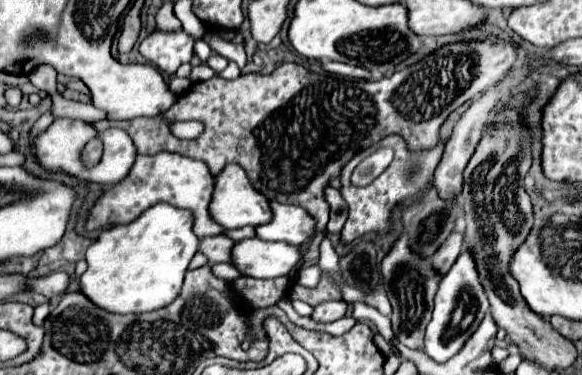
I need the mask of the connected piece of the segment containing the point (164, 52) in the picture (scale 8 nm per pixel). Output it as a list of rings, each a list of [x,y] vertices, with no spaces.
[[[154,31],[138,45],[140,53],[168,75],[174,75],[182,63],[190,63],[194,57],[194,39],[184,31],[162,33]]]

